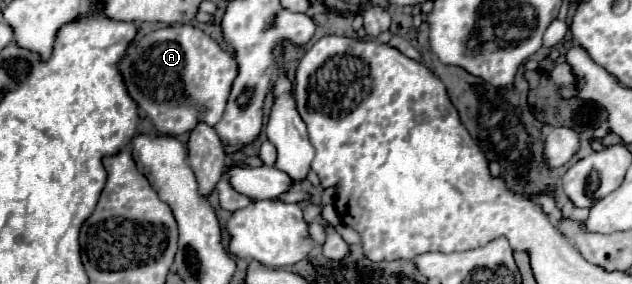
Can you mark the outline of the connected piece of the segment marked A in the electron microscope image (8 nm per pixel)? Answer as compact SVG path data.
M186 23L168 25L134 39L120 61L120 71L130 97L160 127L160 135L178 137L190 133L198 123L214 127L222 119L238 65L232 51L222 49L202 29Z

